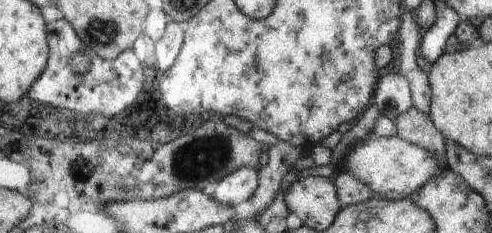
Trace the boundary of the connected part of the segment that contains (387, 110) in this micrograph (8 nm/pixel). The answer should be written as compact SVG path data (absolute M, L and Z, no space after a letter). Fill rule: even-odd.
M400 73L383 74L376 83L371 100L372 104L380 109L382 115L394 121L413 106L410 83Z

